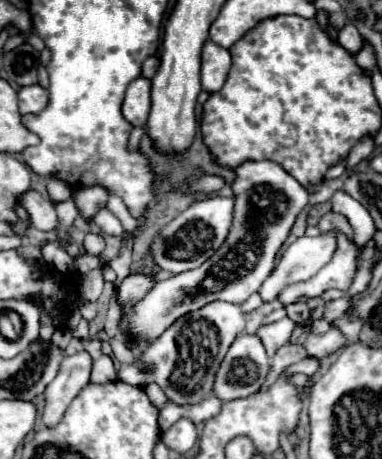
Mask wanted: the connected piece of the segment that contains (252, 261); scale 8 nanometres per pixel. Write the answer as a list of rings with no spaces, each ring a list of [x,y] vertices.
[[[267,160],[241,164],[235,170],[235,180],[231,182],[231,190],[233,190],[233,198],[235,198],[235,214],[233,214],[233,224],[231,224],[229,236],[223,242],[223,246],[207,262],[203,262],[203,266],[175,274],[163,282],[157,282],[151,288],[151,292],[123,316],[119,328],[125,336],[141,336],[145,340],[153,340],[153,338],[161,336],[177,318],[181,318],[189,312],[195,312],[213,300],[241,304],[253,292],[257,292],[259,286],[263,284],[263,280],[271,274],[271,270],[275,268],[275,256],[277,256],[279,248],[287,240],[299,212],[309,204],[309,192],[293,176],[289,176],[279,164],[267,162]]]

